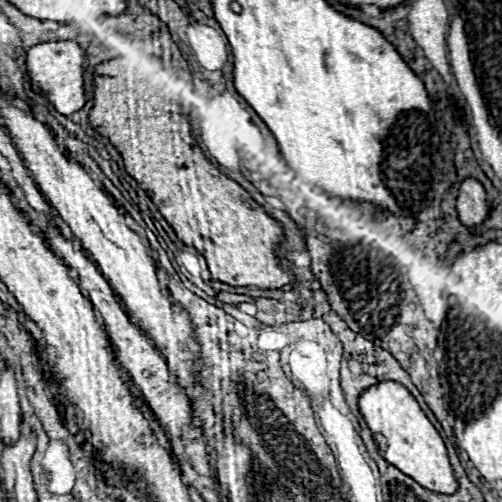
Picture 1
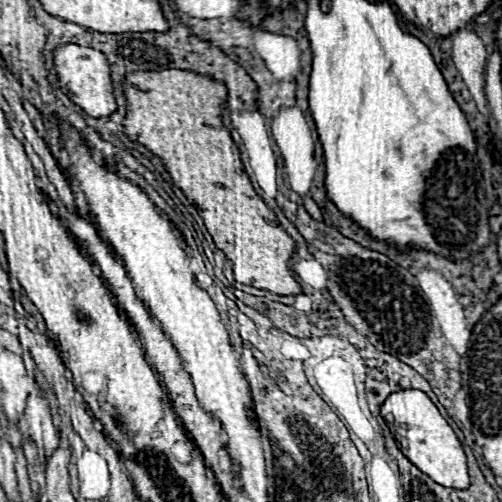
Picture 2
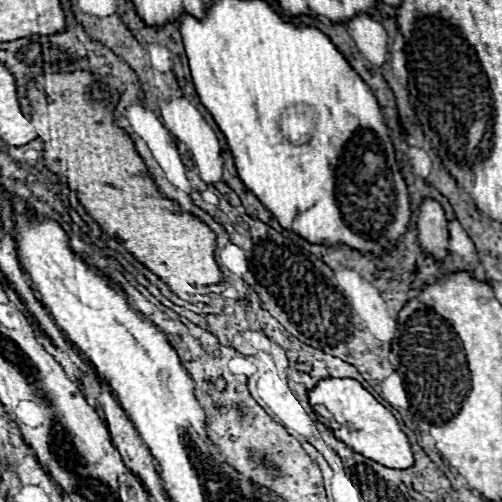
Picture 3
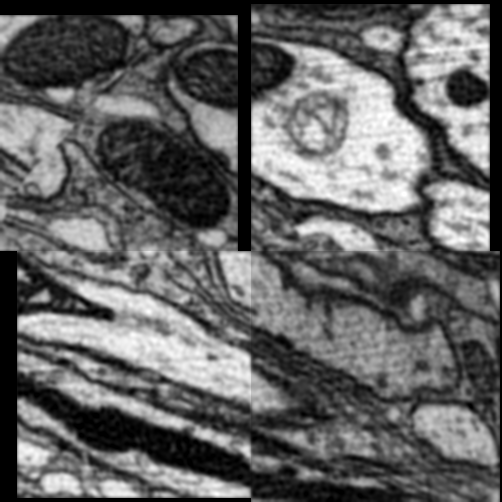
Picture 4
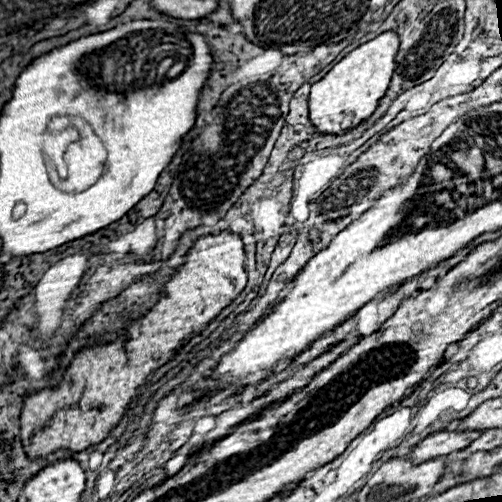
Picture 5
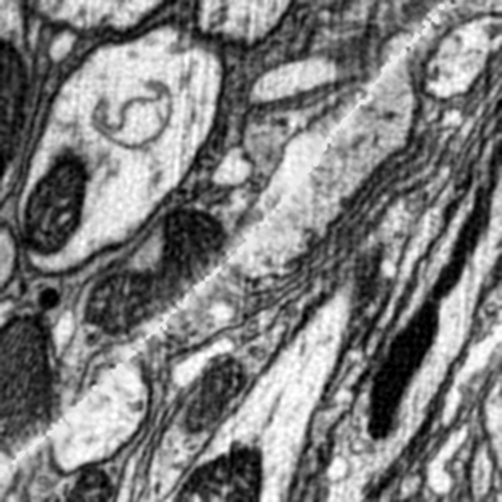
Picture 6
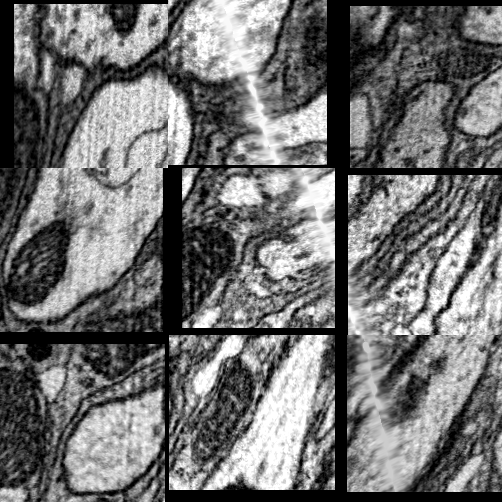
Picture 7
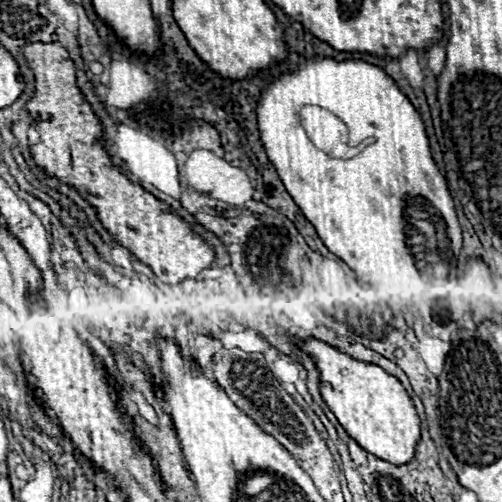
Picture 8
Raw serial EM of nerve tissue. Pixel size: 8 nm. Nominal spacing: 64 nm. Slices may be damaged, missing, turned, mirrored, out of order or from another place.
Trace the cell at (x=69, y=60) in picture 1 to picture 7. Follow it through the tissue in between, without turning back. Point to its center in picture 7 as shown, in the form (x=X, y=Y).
(x=491, y=103)

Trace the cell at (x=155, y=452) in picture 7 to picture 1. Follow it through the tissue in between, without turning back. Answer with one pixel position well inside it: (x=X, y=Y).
(x=403, y=435)

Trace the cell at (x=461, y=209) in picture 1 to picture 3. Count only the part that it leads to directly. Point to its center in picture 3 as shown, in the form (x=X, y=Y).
(x=433, y=226)

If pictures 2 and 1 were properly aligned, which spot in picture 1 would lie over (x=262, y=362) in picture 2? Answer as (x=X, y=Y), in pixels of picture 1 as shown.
(x=236, y=359)

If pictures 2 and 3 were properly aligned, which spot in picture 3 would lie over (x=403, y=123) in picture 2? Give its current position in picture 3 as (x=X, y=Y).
(x=304, y=104)

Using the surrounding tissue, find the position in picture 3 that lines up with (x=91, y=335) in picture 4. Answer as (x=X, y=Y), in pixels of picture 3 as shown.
(x=162, y=451)

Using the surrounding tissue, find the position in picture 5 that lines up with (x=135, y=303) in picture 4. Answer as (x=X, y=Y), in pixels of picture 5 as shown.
(x=333, y=254)

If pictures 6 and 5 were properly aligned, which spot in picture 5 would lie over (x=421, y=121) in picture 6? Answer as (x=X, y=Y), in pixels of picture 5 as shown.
(x=100, y=456)

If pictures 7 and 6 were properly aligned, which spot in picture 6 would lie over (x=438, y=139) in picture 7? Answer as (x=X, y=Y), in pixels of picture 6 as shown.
(x=415, y=101)

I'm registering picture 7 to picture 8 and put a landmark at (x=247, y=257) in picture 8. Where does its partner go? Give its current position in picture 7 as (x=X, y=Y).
(x=232, y=257)

